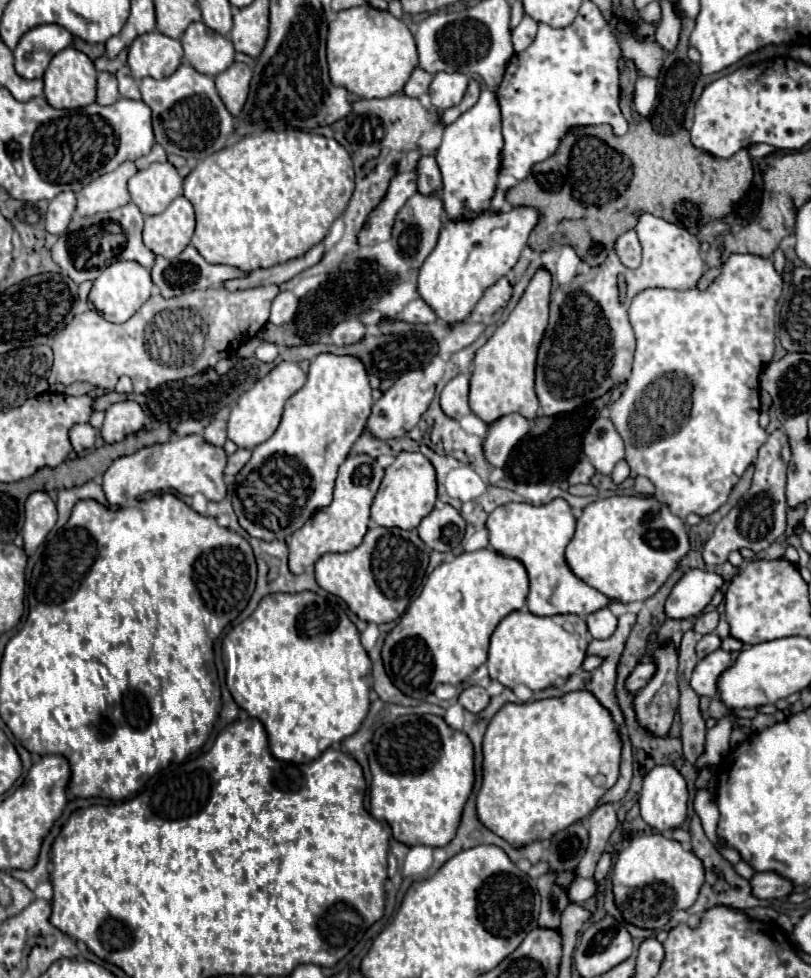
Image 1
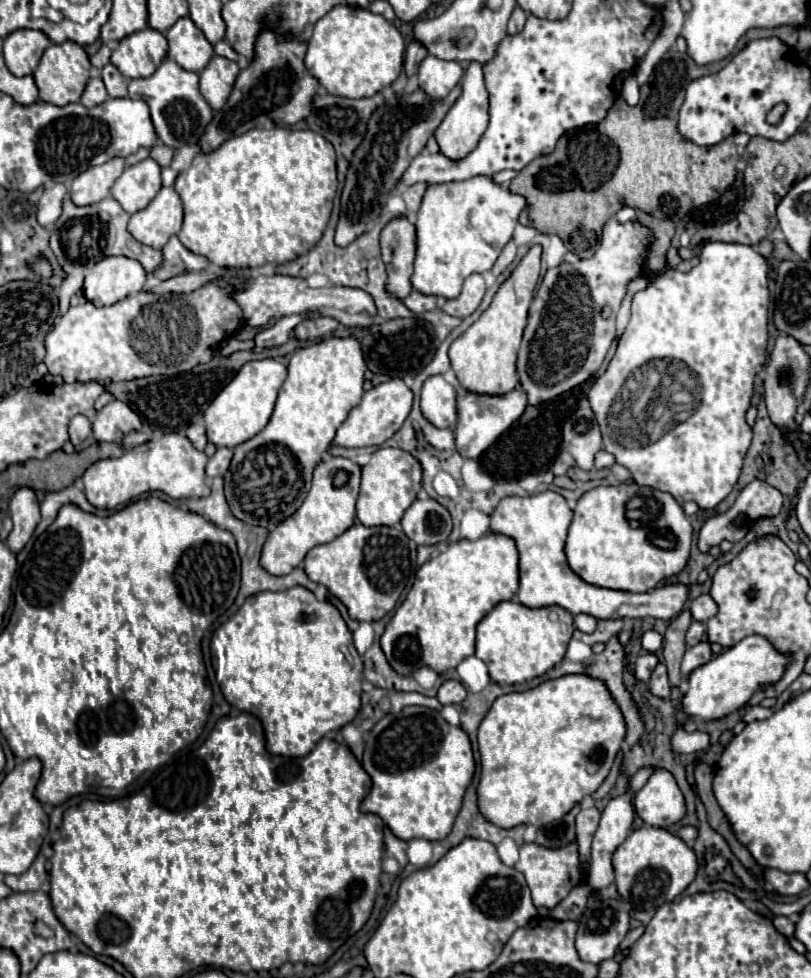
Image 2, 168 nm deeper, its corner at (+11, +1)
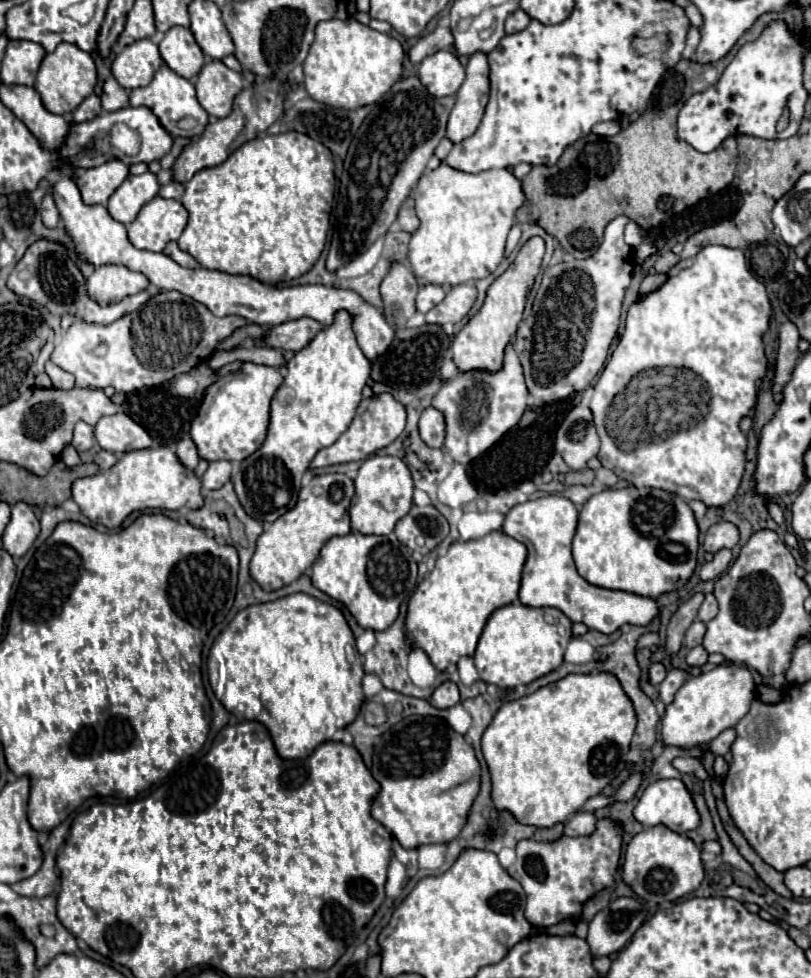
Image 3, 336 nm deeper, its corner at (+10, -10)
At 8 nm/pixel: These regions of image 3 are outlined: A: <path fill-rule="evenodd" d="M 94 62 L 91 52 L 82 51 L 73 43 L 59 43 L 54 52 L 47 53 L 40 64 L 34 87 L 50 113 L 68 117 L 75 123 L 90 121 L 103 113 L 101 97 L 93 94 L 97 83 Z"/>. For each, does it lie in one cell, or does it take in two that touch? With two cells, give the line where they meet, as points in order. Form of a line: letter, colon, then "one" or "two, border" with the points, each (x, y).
A: two, border (92, 94), (70, 114), (70, 117)

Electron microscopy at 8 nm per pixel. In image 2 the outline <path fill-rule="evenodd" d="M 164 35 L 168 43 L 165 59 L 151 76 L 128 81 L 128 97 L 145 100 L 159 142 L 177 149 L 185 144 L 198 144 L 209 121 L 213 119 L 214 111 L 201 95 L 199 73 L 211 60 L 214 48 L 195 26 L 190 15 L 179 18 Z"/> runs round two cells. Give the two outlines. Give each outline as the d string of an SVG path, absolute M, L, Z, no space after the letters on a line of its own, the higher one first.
M190 15L179 18L164 35L168 43L166 57L177 61L181 68L199 74L214 55L213 45L195 26Z
M165 57L157 70L149 77L130 79L128 81L128 97L145 100L149 105L150 116L155 133L160 143L171 149L181 148L185 144L198 144L209 121L213 119L214 111L201 95L199 74L181 68L177 61Z

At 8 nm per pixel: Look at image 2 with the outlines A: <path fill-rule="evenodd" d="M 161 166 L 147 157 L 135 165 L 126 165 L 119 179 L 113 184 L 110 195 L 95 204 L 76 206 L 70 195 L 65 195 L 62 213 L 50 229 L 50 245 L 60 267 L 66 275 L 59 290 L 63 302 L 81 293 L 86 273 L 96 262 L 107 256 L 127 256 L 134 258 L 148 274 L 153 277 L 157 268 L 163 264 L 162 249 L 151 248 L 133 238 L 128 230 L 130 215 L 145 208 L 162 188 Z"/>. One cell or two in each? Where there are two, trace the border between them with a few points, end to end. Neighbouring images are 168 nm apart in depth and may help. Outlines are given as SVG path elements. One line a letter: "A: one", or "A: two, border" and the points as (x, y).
A: two, border (110, 194), (120, 205), (130, 214)

